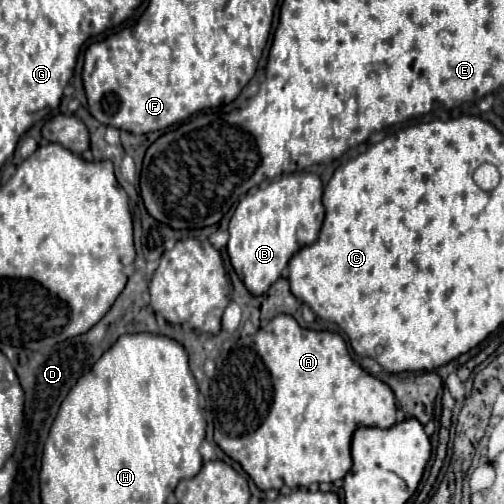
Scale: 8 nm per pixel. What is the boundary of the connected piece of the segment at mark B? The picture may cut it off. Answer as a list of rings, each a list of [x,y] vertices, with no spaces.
[[[310,171],[284,175],[268,187],[258,189],[254,195],[246,195],[230,219],[230,239],[226,249],[248,291],[254,295],[268,291],[268,287],[282,275],[282,269],[288,265],[290,257],[300,247],[318,239],[322,219],[322,181]]]

